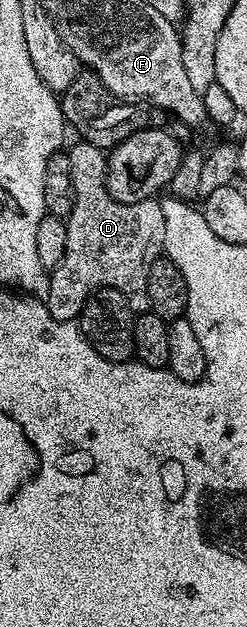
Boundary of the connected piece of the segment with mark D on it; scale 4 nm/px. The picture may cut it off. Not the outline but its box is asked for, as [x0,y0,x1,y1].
[46,142,164,321]

